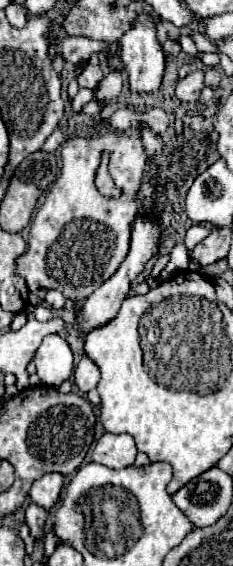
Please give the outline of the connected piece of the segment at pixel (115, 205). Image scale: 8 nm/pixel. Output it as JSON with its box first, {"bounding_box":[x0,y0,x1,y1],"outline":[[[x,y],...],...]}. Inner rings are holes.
{"bounding_box":[16,132,144,302],"outline":[[[110,132],[110,134],[98,134],[89,138],[70,138],[62,144],[62,174],[52,184],[44,204],[38,208],[32,220],[26,252],[22,254],[22,258],[16,258],[16,274],[26,280],[30,290],[40,290],[40,288],[60,290],[68,300],[78,302],[78,300],[86,300],[100,284],[104,284],[118,270],[118,266],[122,264],[130,248],[130,230],[132,230],[130,226],[136,218],[136,192],[142,184],[142,172],[144,172],[144,148],[138,138],[128,138],[128,136]],[[102,152],[110,154],[108,170],[114,184],[122,192],[122,196],[118,198],[102,196],[94,184]],[[72,220],[74,220],[74,242],[56,242],[62,230],[66,228],[66,224]],[[54,244],[60,244],[60,246],[70,244],[70,248],[64,248],[64,250],[70,250],[70,252],[64,252],[66,256],[70,254],[70,258],[50,258],[48,252],[52,250]]]}

